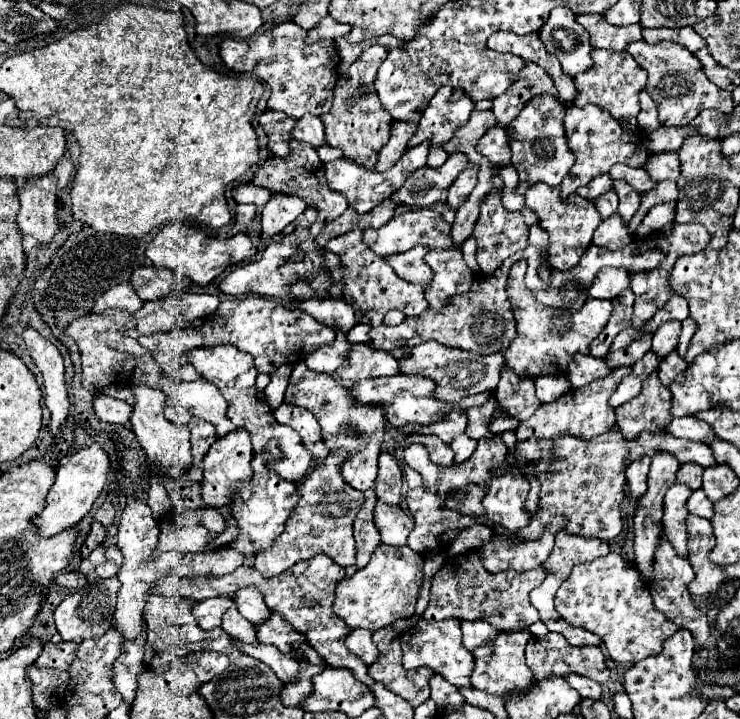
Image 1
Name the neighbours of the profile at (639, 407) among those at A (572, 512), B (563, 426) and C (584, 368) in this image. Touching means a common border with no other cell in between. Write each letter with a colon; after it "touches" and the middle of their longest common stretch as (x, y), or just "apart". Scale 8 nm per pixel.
A: touches (638, 435)
B: touches (615, 418)
C: apart

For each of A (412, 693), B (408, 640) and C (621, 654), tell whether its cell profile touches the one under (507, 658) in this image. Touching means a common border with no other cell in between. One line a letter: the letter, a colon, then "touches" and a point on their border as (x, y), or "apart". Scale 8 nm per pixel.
A: apart
B: touches (473, 668)
C: apart

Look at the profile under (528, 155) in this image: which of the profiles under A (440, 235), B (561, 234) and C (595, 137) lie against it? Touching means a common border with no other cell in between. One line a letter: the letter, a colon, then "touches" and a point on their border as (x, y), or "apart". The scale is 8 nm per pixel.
A: apart
B: touches (545, 184)
C: touches (568, 146)

